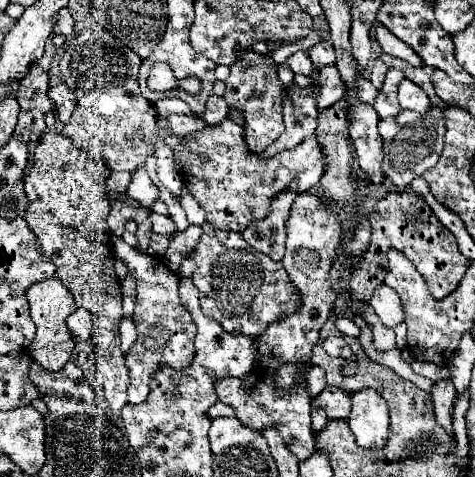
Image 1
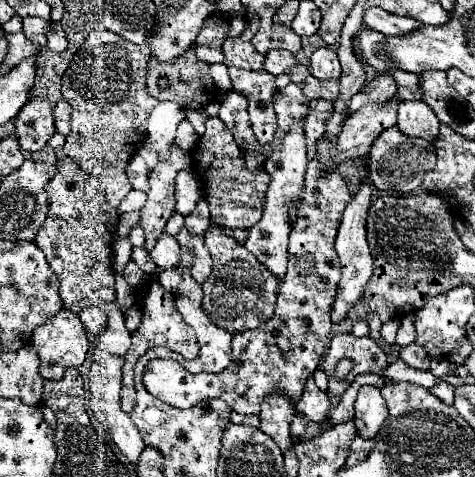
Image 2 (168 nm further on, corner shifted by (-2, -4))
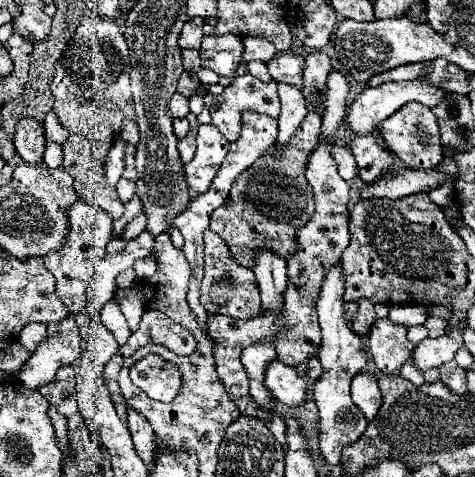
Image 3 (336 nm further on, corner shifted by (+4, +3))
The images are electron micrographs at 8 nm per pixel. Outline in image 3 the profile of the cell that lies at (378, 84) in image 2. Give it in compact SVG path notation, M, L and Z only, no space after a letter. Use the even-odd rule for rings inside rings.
M426 62L426 64L404 64L404 66L398 66L398 68L394 68L394 70L390 70L390 72L382 72L382 74L378 74L378 76L374 76L370 82L368 82L368 86L380 86L380 84L384 84L384 82L400 82L400 80L414 80L414 78L418 78L418 74L424 70L424 68L428 68L430 64Z

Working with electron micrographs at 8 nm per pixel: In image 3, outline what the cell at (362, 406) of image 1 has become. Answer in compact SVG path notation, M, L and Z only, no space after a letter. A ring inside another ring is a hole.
M358 372L352 378L352 400L360 408L366 420L372 420L382 404L382 394L378 388L378 380L370 372Z

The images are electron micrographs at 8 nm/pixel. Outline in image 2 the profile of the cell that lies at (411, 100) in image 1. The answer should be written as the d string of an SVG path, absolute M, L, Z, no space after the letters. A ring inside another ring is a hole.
M402 101L398 105L398 125L408 137L422 137L434 141L438 137L440 121L424 101Z

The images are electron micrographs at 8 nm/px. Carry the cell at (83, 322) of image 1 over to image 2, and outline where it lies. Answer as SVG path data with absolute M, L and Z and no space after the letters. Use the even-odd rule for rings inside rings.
M88 307L78 317L80 317L86 333L100 335L100 331L104 331L104 327L106 327L106 315L98 307Z

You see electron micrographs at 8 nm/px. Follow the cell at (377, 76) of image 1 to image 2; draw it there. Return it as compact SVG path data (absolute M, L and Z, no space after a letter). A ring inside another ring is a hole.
M390 71L398 81L398 97L400 99L424 99L424 91L420 87L420 75L404 73L404 71Z

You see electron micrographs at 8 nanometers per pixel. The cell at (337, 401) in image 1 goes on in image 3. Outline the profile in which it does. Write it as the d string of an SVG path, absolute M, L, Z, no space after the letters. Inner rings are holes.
M274 360L270 368L266 370L266 388L274 392L274 396L292 408L304 406L308 402L308 384L298 374L296 368L284 366L282 362Z

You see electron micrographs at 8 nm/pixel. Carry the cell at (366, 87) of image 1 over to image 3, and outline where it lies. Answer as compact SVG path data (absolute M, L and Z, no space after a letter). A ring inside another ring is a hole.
M278 52L274 60L268 62L268 70L276 82L292 84L296 88L302 86L302 70L304 70L304 58L296 52Z

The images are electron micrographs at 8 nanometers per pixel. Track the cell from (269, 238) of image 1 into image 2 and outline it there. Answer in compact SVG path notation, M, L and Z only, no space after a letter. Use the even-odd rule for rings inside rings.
M292 127L292 131L288 131L288 135L284 137L284 143L280 145L280 151L274 151L270 155L270 159L266 161L264 169L270 175L270 185L266 191L266 203L264 203L264 215L262 219L250 229L248 233L248 241L246 241L246 249L264 265L268 267L268 271L272 271L272 275L276 275L276 279L284 279L286 275L286 263L288 263L288 233L290 233L290 225L288 225L288 205L292 201L296 201L298 193L302 191L304 185L304 171L306 171L306 143L304 143L304 129L302 127Z

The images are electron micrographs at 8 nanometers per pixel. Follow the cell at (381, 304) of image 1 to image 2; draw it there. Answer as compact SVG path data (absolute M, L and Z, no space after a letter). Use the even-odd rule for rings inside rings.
M404 315L402 317L402 325L398 329L398 335L396 335L396 343L400 347L412 343L416 339L416 329L414 329L414 323L412 323L412 315Z

